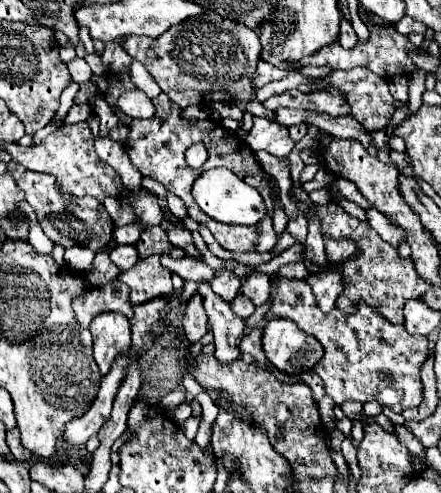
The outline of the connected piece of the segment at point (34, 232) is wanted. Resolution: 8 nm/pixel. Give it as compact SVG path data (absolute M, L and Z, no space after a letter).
M21 200L19 210L25 212L25 216L29 216L29 220L31 220L31 222L29 222L29 244L31 244L35 250L43 252L43 254L51 254L51 252L53 252L53 242L43 234L41 226L39 226L39 222L37 222L37 216L35 216L35 212L33 212L33 208L29 208L29 204L27 204L25 200Z

